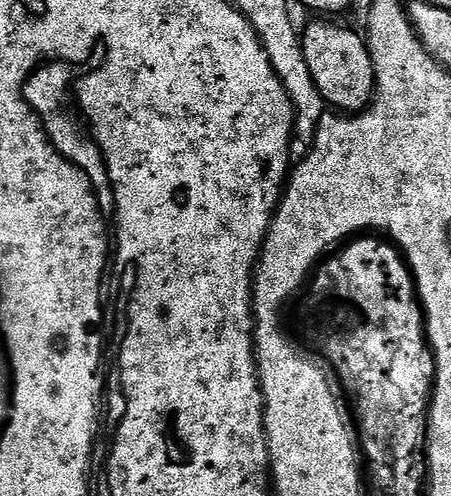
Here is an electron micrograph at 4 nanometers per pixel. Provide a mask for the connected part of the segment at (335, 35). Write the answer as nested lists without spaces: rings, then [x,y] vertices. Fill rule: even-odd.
[[[319,17],[316,23],[311,23],[301,31],[305,65],[309,65],[309,73],[321,93],[324,104],[339,113],[358,113],[371,104],[375,96],[375,70],[371,60],[371,51],[367,47],[367,40],[362,34],[350,31],[339,23],[326,23],[326,18]]]

